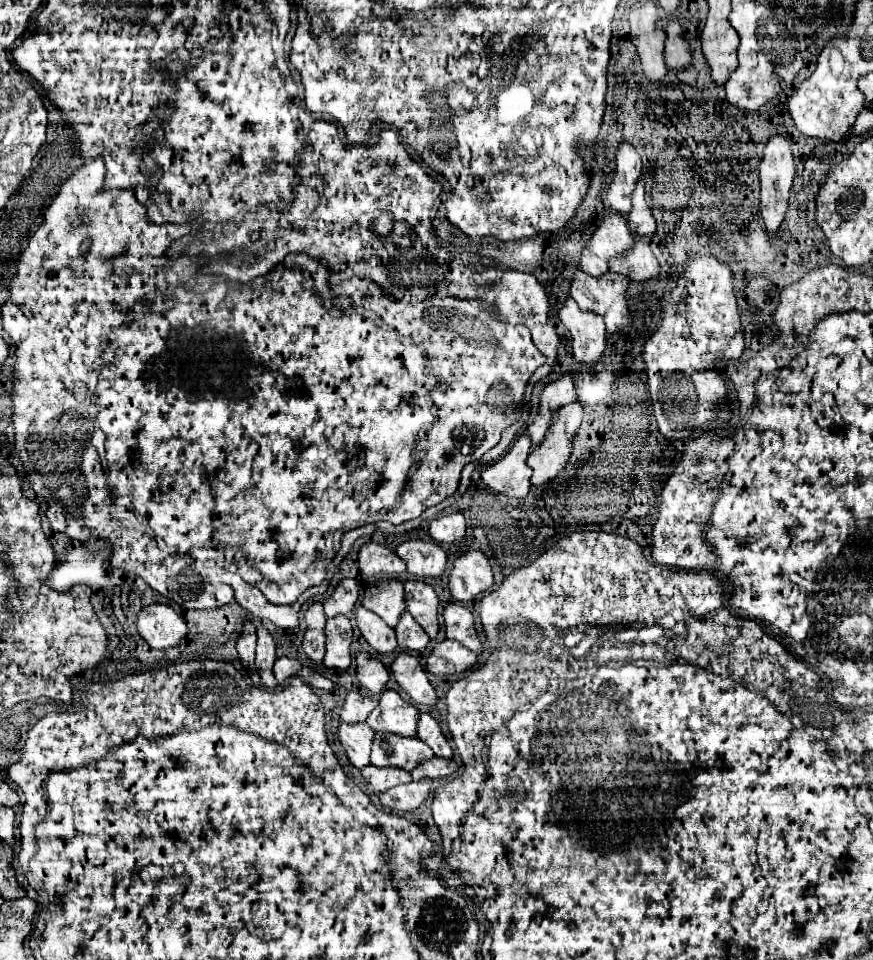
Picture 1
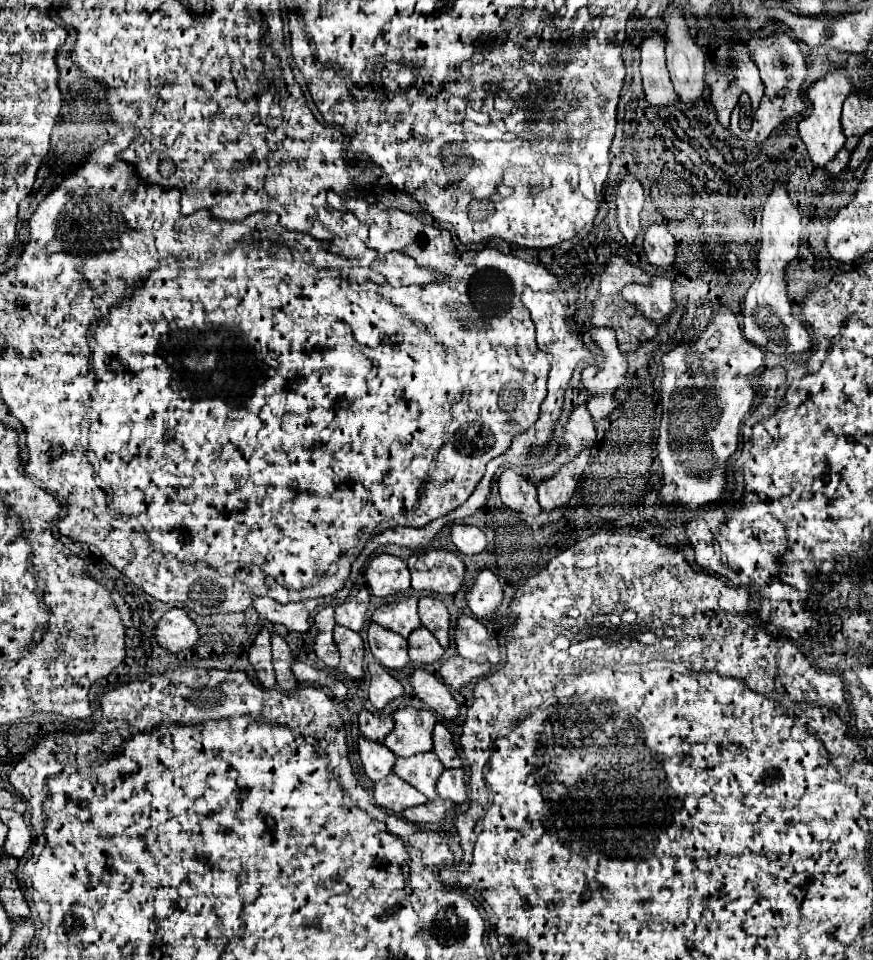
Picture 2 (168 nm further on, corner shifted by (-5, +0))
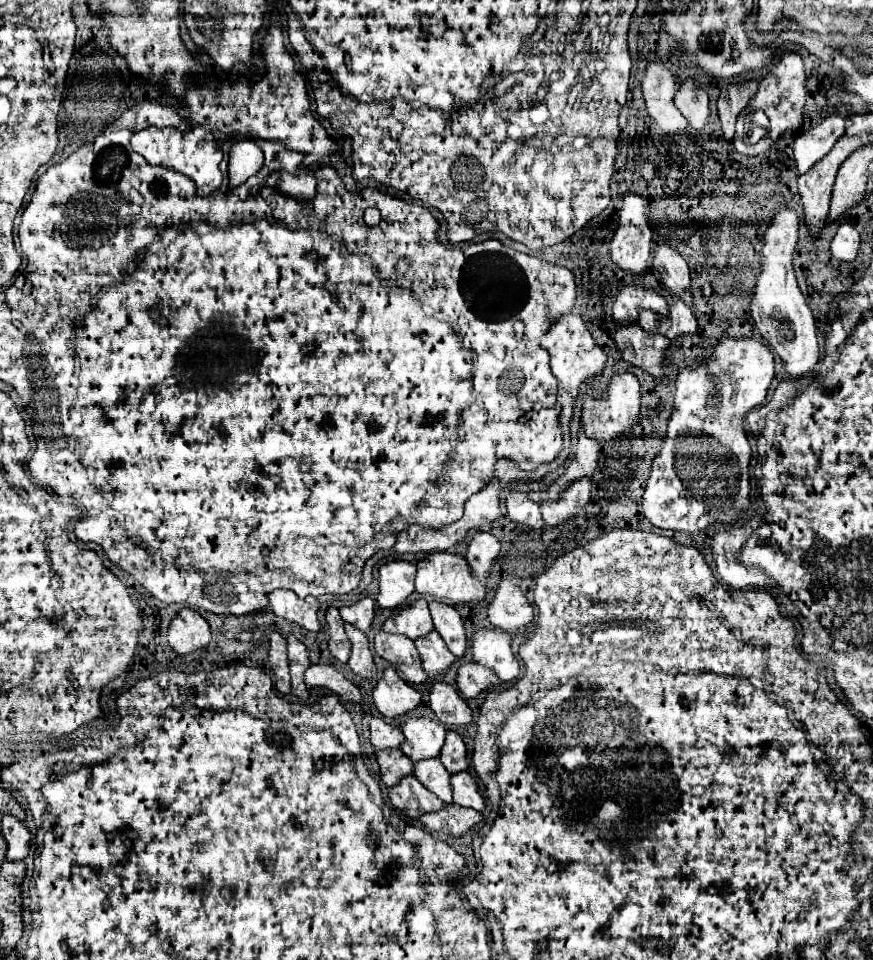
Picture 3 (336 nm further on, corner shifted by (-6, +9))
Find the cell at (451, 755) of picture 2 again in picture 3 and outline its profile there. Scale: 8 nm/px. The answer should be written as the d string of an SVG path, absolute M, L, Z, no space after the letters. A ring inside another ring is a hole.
M448 731L446 743L444 743L442 753L440 753L440 761L450 773L460 773L460 771L468 769L466 745L464 745L464 741L462 741L462 737L458 733Z

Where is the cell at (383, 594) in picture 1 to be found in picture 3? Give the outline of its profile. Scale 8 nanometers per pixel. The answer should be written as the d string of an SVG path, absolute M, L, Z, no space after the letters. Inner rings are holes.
M418 599L404 609L396 609L382 629L386 633L400 633L412 641L426 637L434 629L426 599Z

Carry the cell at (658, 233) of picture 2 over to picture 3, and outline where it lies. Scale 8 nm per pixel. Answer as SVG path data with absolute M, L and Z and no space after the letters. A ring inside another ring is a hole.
M662 243L656 249L652 267L660 275L660 281L670 291L670 295L678 295L680 301L684 301L688 307L694 305L690 291L690 269L682 255L676 253L676 249L672 249L672 245Z

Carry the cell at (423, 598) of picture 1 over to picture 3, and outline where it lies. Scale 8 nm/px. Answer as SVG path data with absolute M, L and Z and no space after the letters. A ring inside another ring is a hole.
M430 601L430 613L434 619L434 629L440 633L440 637L448 645L448 649L458 659L462 659L468 649L468 637L466 637L464 621L462 621L460 613L454 607L440 603L440 601Z

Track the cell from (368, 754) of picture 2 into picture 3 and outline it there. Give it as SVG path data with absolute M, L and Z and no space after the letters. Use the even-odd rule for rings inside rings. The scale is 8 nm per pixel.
M400 749L378 751L378 765L386 787L396 787L402 777L408 777L414 773L412 771L414 763Z

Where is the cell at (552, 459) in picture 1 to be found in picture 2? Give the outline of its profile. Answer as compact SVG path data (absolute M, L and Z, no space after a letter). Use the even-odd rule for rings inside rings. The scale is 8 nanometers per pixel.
M585 448L573 460L563 464L551 478L537 484L537 492L539 492L537 498L545 510L551 510L555 506L563 506L569 502L569 498L575 494L577 482L583 476L587 460L589 460L589 450Z

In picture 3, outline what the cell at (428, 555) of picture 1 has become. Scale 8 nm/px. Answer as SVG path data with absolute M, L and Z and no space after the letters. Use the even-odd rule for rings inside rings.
M432 553L426 555L418 563L418 575L416 575L416 591L420 595L428 595L434 599L448 599L454 605L468 605L468 603L480 603L484 601L486 589L474 581L470 567L466 565L466 559L454 553Z

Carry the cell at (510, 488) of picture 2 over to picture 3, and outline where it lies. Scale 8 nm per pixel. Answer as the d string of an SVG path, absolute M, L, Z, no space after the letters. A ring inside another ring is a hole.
M522 491L508 493L506 509L508 509L508 517L516 525L524 525L528 529L544 529L546 527L546 523L542 521L540 505L530 501L530 497L526 493L522 493Z

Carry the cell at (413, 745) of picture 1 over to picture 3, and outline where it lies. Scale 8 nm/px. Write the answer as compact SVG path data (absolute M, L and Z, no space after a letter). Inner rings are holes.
M434 759L434 761L418 761L414 765L414 777L434 795L438 795L444 803L454 803L452 801L452 787L450 787L450 773L444 769L444 765Z

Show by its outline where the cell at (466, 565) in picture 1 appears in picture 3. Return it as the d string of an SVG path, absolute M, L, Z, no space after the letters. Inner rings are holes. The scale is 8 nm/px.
M500 581L494 591L494 599L488 605L490 623L504 633L518 633L532 625L534 607L524 593L510 581Z

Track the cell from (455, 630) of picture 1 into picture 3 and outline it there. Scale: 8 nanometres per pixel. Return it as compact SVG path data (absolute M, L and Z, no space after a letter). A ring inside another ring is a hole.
M478 629L472 639L474 661L492 669L504 683L514 683L520 675L520 663L512 651L512 635L500 629Z

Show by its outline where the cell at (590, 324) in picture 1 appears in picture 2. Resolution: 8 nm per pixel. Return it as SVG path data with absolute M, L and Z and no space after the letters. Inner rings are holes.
M587 326L593 342L603 352L603 362L599 366L591 364L583 370L583 386L591 394L587 408L595 422L607 418L611 410L617 406L613 400L613 392L623 384L623 374L627 370L627 360L623 352L617 348L617 340L613 328L605 326Z

